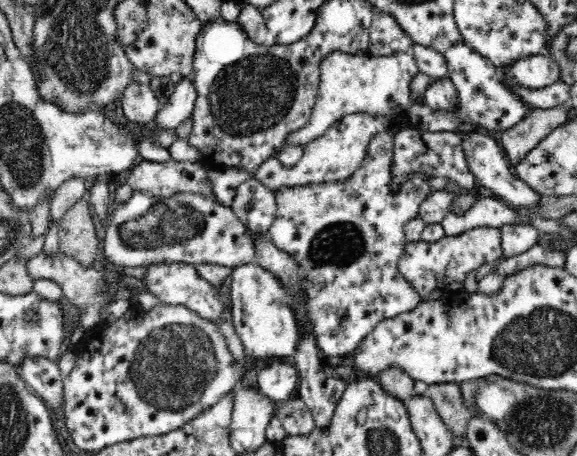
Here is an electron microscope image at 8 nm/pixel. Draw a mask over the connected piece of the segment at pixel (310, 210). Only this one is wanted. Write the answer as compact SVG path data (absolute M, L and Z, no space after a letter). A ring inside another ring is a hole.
M380 131L372 135L372 138L368 141L365 148L364 156L361 158L359 167L348 177L342 180L335 180L326 183L312 183L311 185L300 185L295 187L282 188L279 192L275 193L277 206L277 215L274 219L274 223L268 230L268 237L271 242L281 250L288 252L306 272L304 280L302 280L302 293L303 298L307 298L306 302L307 315L312 315L312 319L316 321L316 341L317 346L326 354L327 357L337 359L344 353L356 348L357 344L360 344L361 340L380 322L394 315L399 315L401 312L408 312L420 304L423 300L418 292L411 286L411 284L401 276L398 269L400 258L403 256L407 239L405 238L405 229L408 225L408 221L419 217L420 203L424 202L426 196L431 190L426 179L426 174L414 174L408 182L404 182L400 186L398 192L389 189L390 165L393 157L392 135L388 131Z

